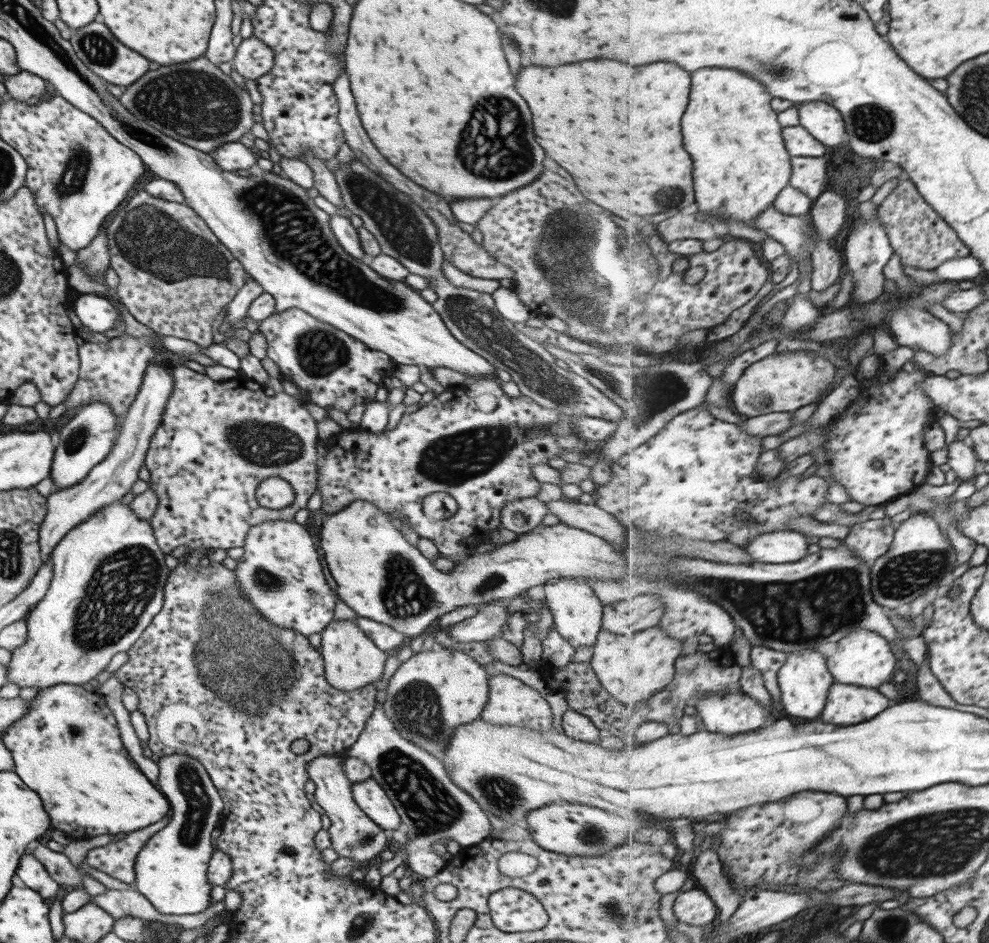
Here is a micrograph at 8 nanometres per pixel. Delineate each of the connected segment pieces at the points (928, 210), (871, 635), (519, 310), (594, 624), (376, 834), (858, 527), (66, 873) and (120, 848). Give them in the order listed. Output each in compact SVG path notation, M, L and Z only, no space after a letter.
M903 174L897 188L882 202L878 209L880 221L886 228L894 252L900 257L903 266L935 271L947 260L967 258L972 250L962 240L957 231L923 198L920 190L911 178Z
M856 628L837 642L836 651L828 658L828 667L836 683L878 689L883 683L892 682L897 666L897 656L891 650L888 638L868 628Z
M497 288L491 295L495 310L505 320L514 324L534 327L535 315L525 305L517 300L517 296L507 288Z
M557 577L543 584L544 606L552 614L556 631L574 648L591 647L601 626L602 603L597 598L594 585L581 580L572 581Z
M317 756L313 758L307 768L307 779L315 786L310 794L310 800L313 800L323 809L327 818L329 818L329 827L327 829L330 838L330 847L337 852L338 857L349 857L356 863L365 862L375 858L384 850L387 842L387 833L383 828L378 827L369 817L365 816L353 802L351 798L351 783L345 778L341 758L335 756Z
M889 515L882 519L869 519L851 526L845 542L858 557L873 565L891 548L896 529L897 525Z
M37 843L30 845L25 853L31 853L57 885L63 885L66 889L82 887L81 871L77 871L63 853L51 851Z
M171 817L160 818L155 824L150 824L143 830L131 832L125 838L117 838L104 846L94 847L87 851L83 862L89 867L103 872L129 886L134 883L134 860L141 847L150 836L160 831Z

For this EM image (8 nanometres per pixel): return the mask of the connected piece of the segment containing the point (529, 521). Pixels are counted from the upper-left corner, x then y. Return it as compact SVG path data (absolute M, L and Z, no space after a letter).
M535 497L510 500L501 509L499 527L516 536L523 535L541 525L541 518L547 513L549 509L546 504Z

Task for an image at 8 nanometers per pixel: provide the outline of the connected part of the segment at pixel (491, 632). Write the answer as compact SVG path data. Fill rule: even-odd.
M497 599L481 605L475 615L452 624L448 635L462 643L499 638L501 626L510 616L507 604L507 599Z

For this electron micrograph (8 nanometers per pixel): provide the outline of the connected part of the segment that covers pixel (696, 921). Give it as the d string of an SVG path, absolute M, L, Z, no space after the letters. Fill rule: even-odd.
M702 887L680 893L673 904L674 916L677 920L691 926L711 927L717 923L720 908Z

